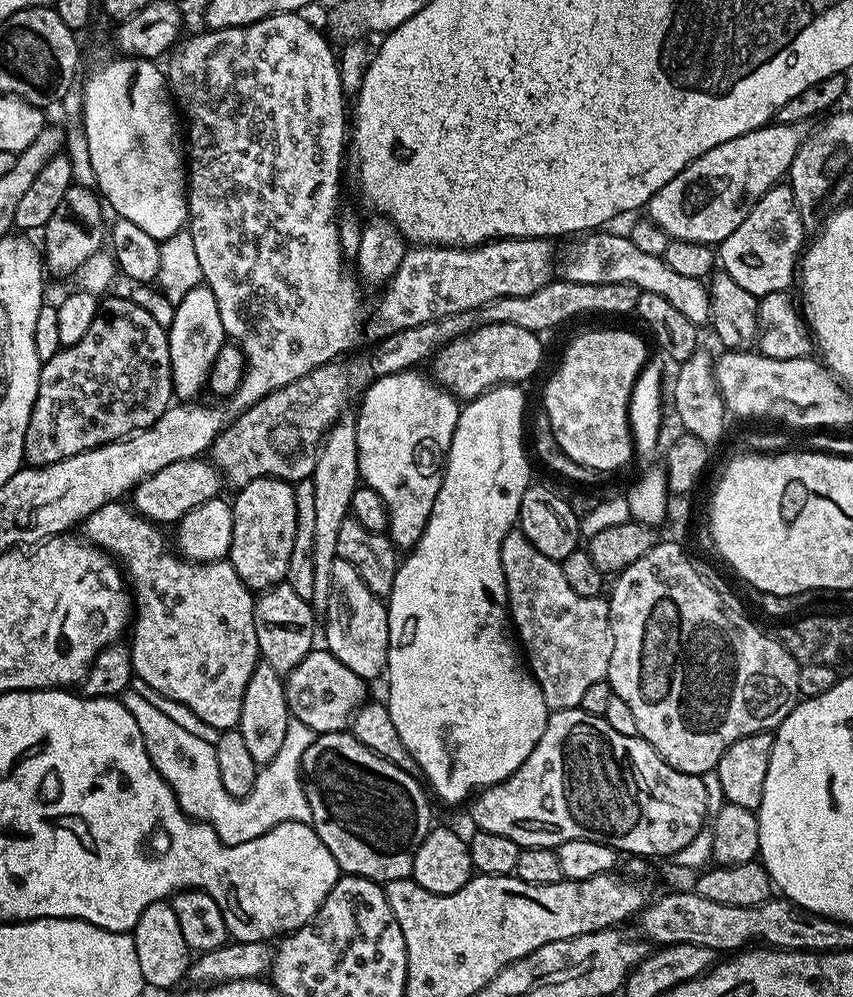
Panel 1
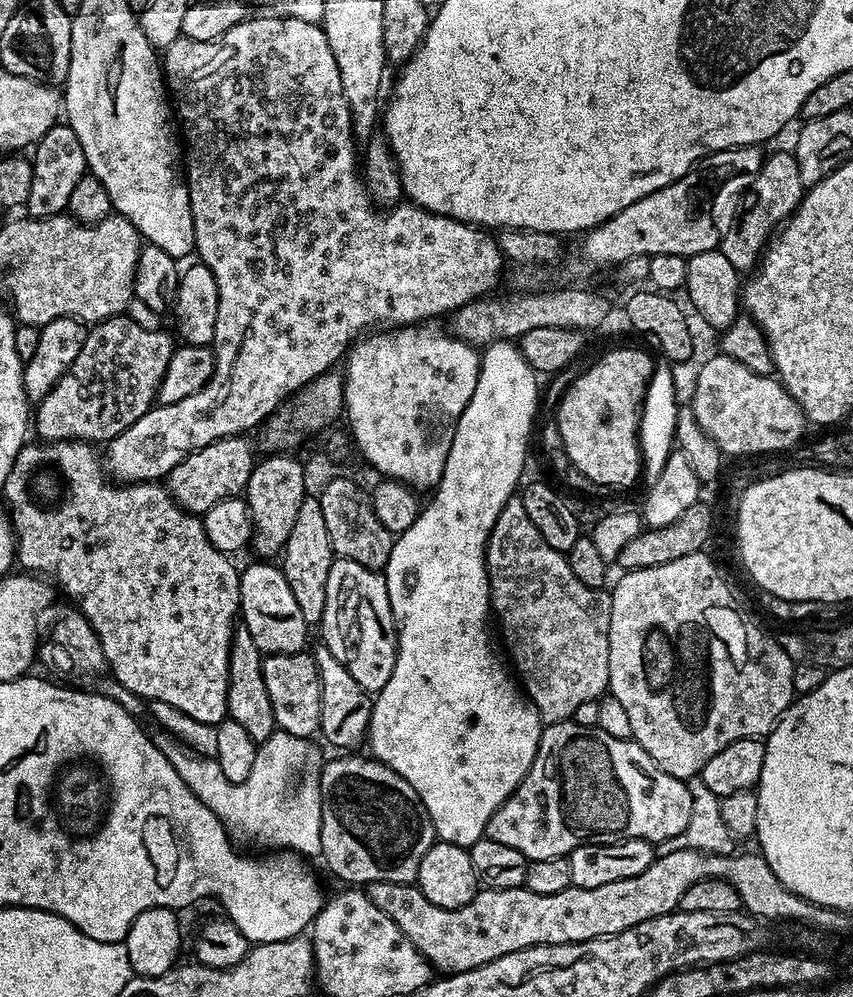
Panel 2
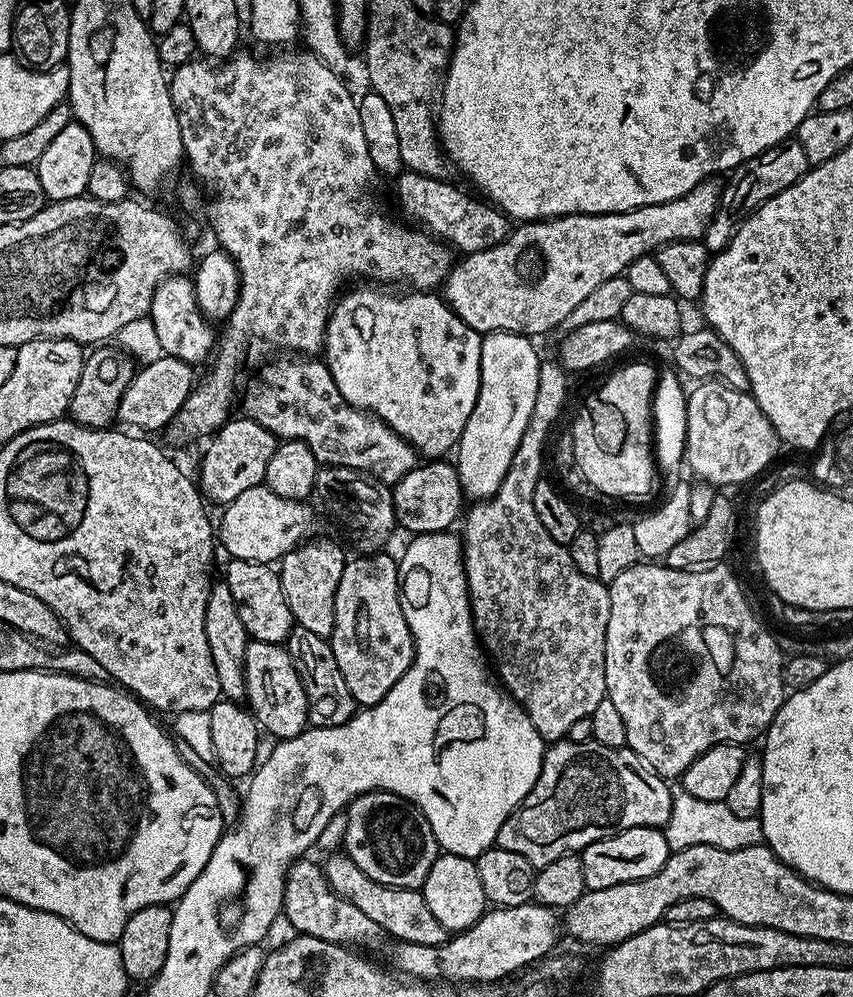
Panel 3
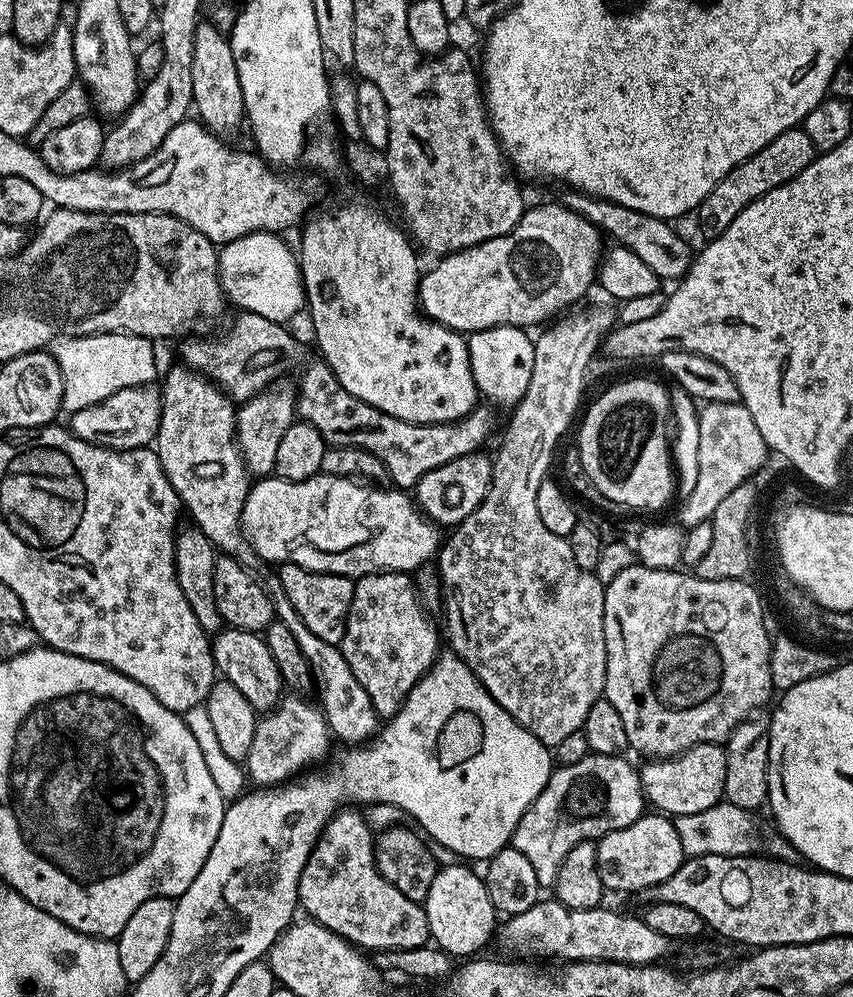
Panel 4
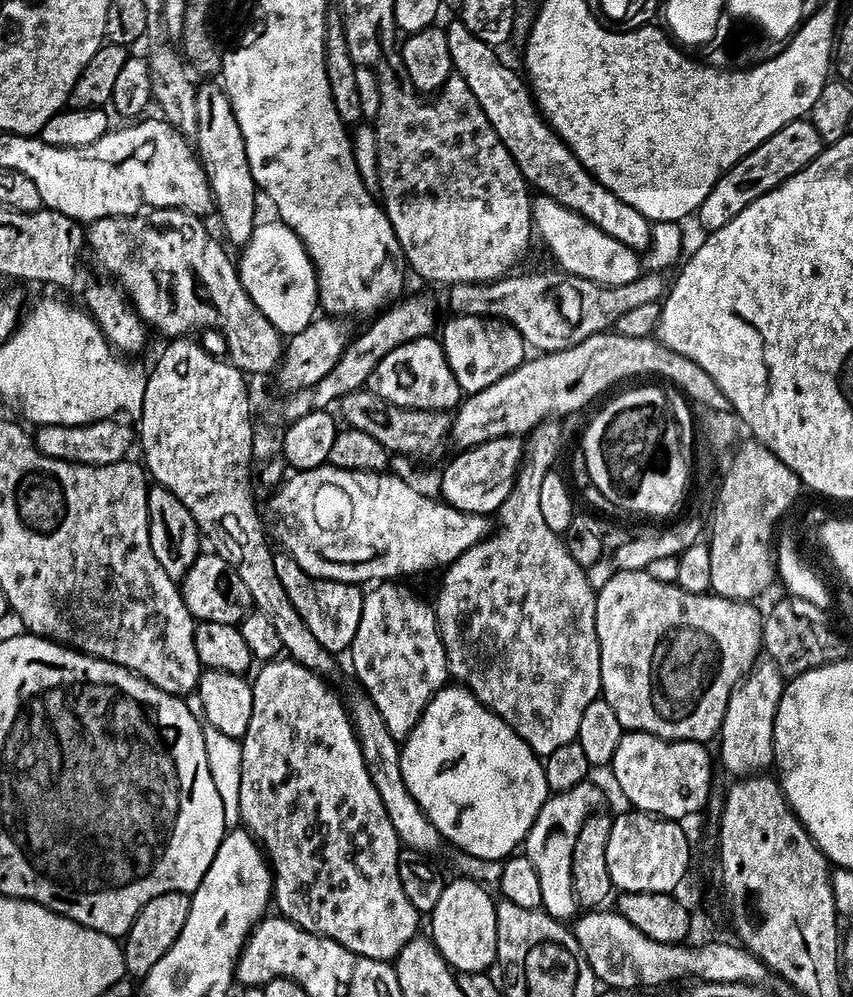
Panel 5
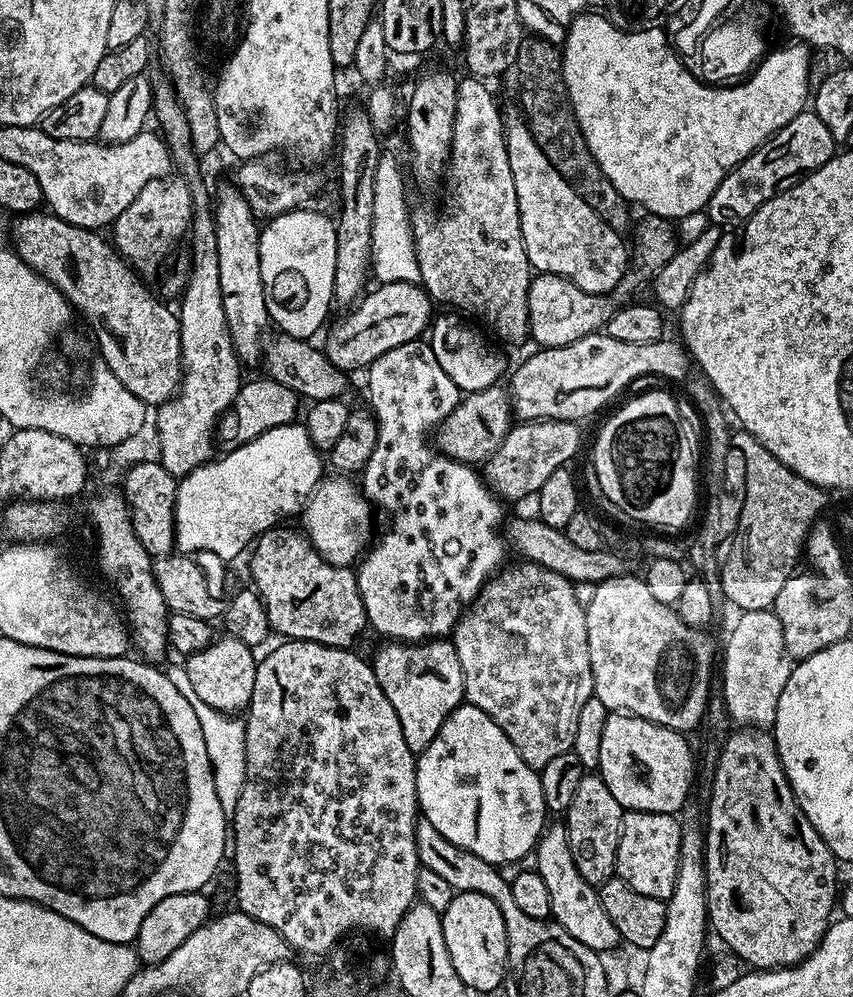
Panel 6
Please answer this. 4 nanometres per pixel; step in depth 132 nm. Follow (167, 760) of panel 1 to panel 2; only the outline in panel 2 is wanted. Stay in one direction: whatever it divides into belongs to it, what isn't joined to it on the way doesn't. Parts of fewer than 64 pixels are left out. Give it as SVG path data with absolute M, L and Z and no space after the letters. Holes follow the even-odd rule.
M163 730L153 731L151 737L170 766L178 770L178 778L190 786L193 794L222 821L225 829L253 836L256 840L265 840L268 844L290 846L291 851L297 854L304 854L308 844L315 843L317 813L308 813L307 806L296 805L292 797L292 776L299 772L315 773L318 768L318 764L312 761L316 756L316 748L309 737L286 734L279 730L270 734L270 738L266 738L266 742L259 744L256 749L254 770L250 770L250 778L237 784L232 784L230 778L222 774L222 766L218 766L213 757L196 752L177 737Z

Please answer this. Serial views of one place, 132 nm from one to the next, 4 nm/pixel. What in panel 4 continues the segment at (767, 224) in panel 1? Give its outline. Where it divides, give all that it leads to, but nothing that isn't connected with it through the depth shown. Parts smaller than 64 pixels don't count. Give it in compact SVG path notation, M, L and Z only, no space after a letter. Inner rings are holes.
M797 126L778 134L778 138L762 146L758 154L734 166L734 170L730 170L730 174L726 174L726 178L722 178L722 182L718 182L718 186L714 186L714 190L710 190L710 194L706 194L706 198L700 203L698 217L700 216L703 239L710 241L718 238L724 233L726 226L730 226L730 222L734 222L734 218L738 218L738 214L742 214L742 210L750 206L750 202L790 182L802 170L806 170L806 166L810 166L810 162L816 159L817 155L814 142L810 142L803 127Z

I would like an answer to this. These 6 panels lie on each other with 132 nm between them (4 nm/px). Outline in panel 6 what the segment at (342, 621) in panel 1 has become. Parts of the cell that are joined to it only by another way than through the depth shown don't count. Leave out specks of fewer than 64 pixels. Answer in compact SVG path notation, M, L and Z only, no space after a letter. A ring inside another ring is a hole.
M437 638L427 642L384 642L381 648L375 649L370 663L378 678L378 686L382 686L382 694L390 698L390 706L394 706L394 714L398 714L398 722L402 726L402 738L406 738L406 746L410 746L413 754L419 754L434 742L442 722L459 704L465 703L464 679L462 678L462 662L458 662L458 650L451 639Z

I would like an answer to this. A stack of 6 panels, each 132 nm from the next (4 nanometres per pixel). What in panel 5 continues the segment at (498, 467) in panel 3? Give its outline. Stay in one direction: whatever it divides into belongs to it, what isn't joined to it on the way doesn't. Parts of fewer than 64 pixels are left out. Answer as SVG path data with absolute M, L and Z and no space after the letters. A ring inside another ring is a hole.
M452 316L445 324L443 321L442 332L443 328L442 343L446 362L456 375L461 393L486 390L486 386L513 372L526 359L526 345L518 330L502 320L486 316Z

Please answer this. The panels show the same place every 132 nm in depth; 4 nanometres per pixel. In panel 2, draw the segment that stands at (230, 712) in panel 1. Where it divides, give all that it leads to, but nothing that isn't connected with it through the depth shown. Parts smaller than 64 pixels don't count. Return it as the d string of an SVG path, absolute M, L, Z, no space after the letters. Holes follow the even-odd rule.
M32 442L18 454L6 482L2 485L2 492L8 499L6 508L10 513L10 523L14 529L19 567L21 564L24 567L21 569L32 574L53 576L48 578L55 581L58 588L60 583L61 590L73 600L69 601L88 619L90 626L94 626L102 642L102 650L106 654L111 675L118 682L122 682L126 690L148 702L154 700L166 702L182 710L182 714L190 714L190 718L203 724L218 725L228 716L228 655L234 631L232 619L234 621L237 619L240 610L240 572L228 561L231 559L225 553L219 552L212 545L205 521L199 515L185 510L177 501L176 505L172 501L171 494L163 488L165 486L163 483L113 482L102 467L101 457L99 460L92 448L95 447L88 442Z

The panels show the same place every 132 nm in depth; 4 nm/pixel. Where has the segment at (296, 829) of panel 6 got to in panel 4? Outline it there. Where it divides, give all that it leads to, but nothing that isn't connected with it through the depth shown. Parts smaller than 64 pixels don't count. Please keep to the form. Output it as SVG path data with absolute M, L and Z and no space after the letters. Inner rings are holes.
M288 694L273 707L271 712L263 713L257 719L254 730L254 743L250 745L250 754L246 761L246 776L256 786L279 786L311 769L315 760L320 760L324 755L327 757L328 740L330 733L328 724L324 721L323 711L315 703L307 704L305 697L300 694ZM341 810L329 820L322 830L298 882L298 904L317 924L326 926L349 944L372 952L410 950L429 943L428 919L417 901L406 898L382 874L376 865L376 842L374 834L367 828L363 811Z

